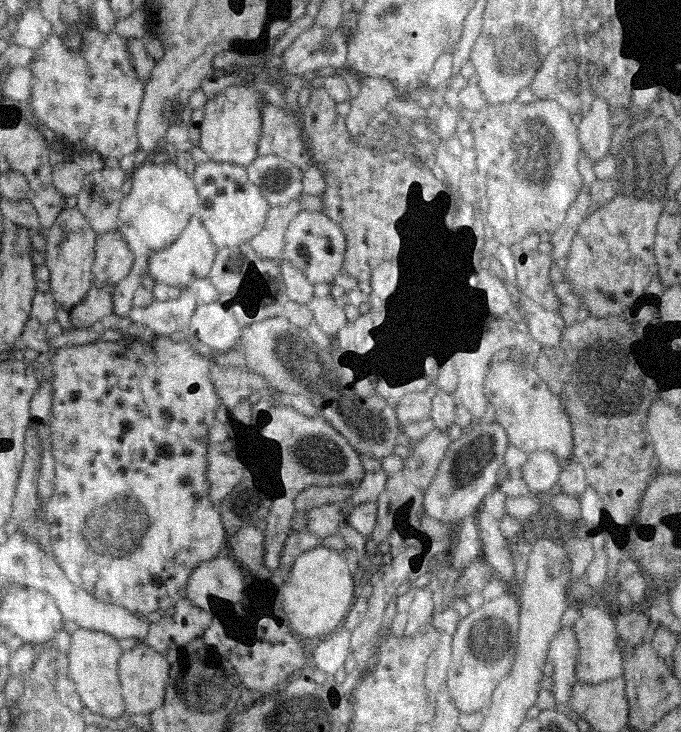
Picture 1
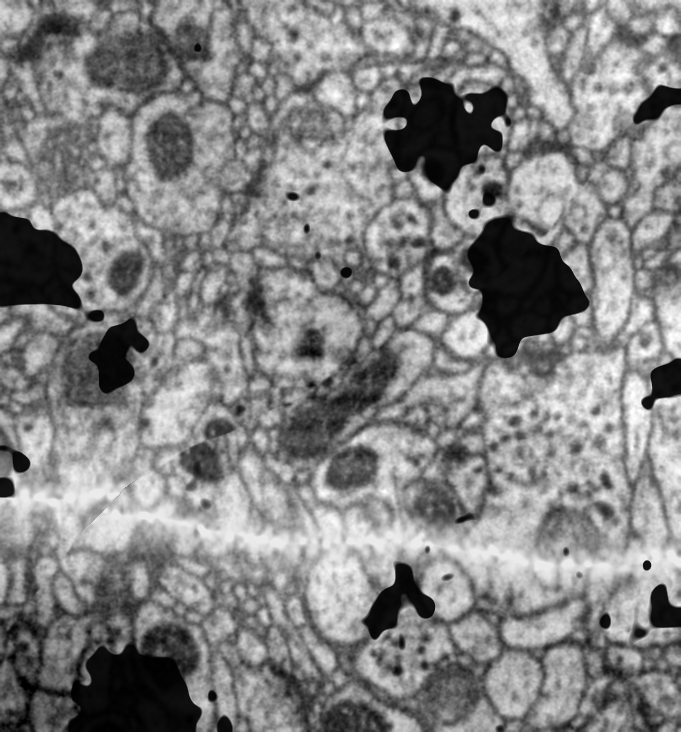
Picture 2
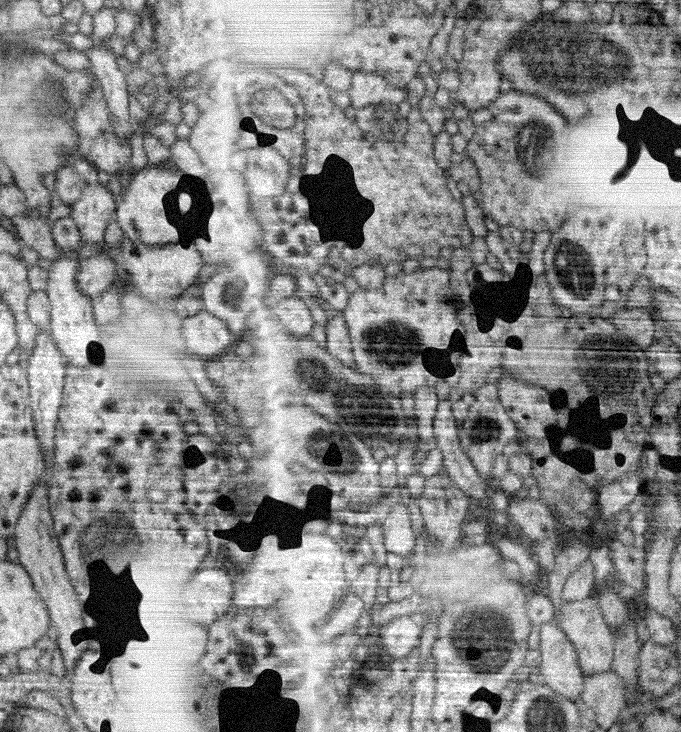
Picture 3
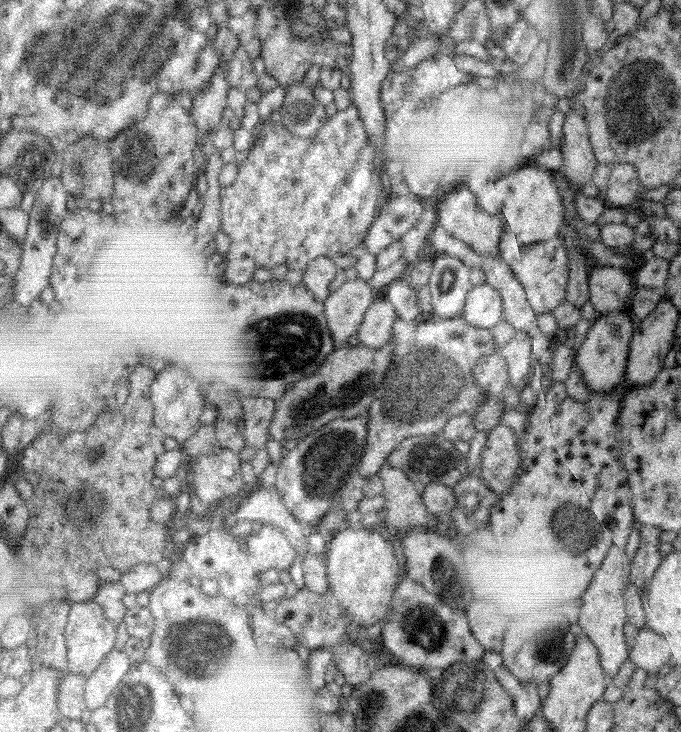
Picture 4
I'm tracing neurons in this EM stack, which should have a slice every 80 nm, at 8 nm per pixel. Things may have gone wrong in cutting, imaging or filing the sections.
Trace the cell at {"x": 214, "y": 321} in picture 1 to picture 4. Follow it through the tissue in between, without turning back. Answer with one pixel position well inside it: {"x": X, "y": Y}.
{"x": 483, "y": 309}

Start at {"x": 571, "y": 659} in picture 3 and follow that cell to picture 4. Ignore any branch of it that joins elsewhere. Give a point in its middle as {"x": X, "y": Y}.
{"x": 108, "y": 677}

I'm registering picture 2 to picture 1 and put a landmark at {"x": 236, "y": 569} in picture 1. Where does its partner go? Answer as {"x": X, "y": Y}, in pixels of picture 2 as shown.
{"x": 420, "y": 576}

